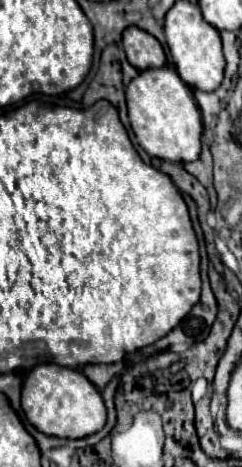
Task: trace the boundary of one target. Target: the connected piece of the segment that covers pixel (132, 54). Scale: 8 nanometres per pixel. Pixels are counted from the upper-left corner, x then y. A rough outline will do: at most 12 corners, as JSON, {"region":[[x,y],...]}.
{"region":[[137,26],[123,32],[121,44],[137,70],[165,66],[165,50]]}

